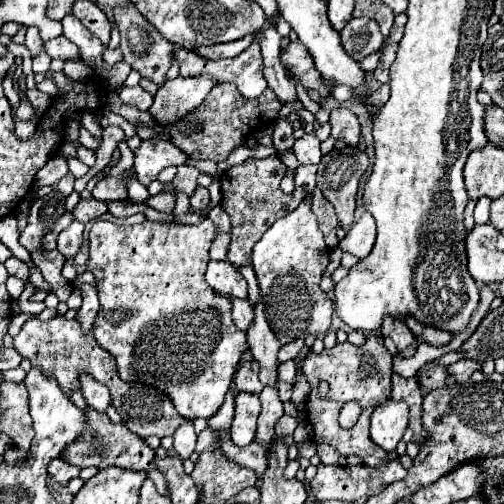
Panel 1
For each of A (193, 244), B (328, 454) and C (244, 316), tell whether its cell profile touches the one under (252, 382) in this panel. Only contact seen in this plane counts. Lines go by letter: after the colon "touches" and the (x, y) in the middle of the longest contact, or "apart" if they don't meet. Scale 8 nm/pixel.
A: touches (234, 374)
B: apart
C: apart

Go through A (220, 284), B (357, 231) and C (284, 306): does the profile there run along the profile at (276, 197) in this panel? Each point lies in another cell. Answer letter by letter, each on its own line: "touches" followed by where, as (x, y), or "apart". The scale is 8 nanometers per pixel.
A: touches (232, 264)
B: apart
C: touches (271, 225)

